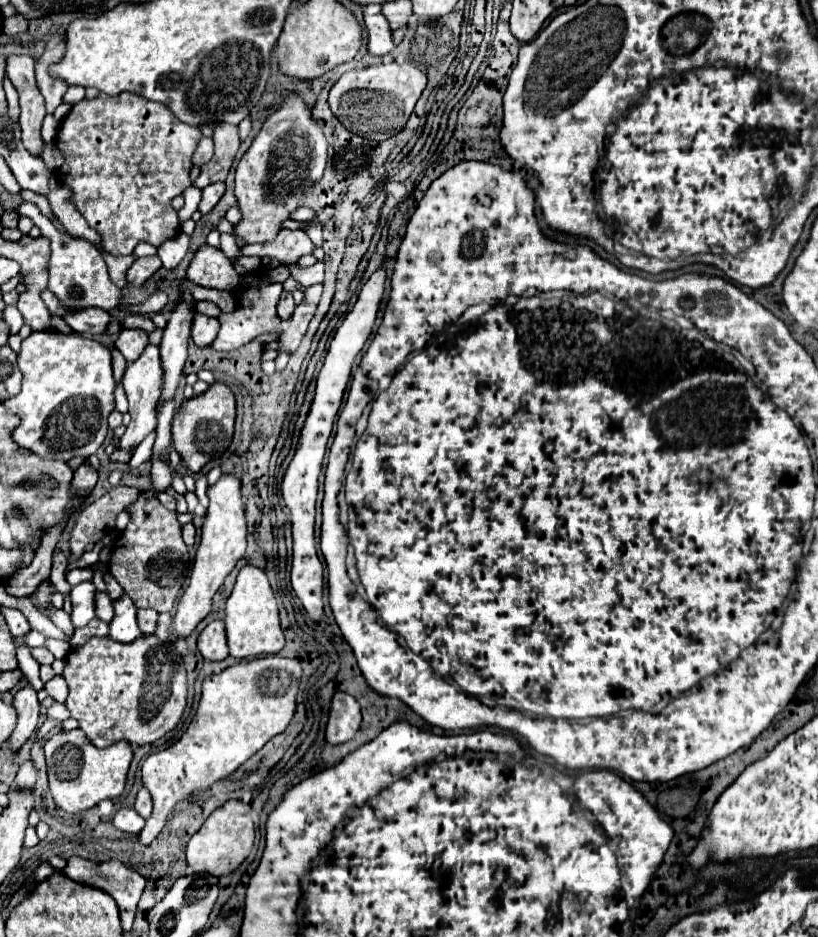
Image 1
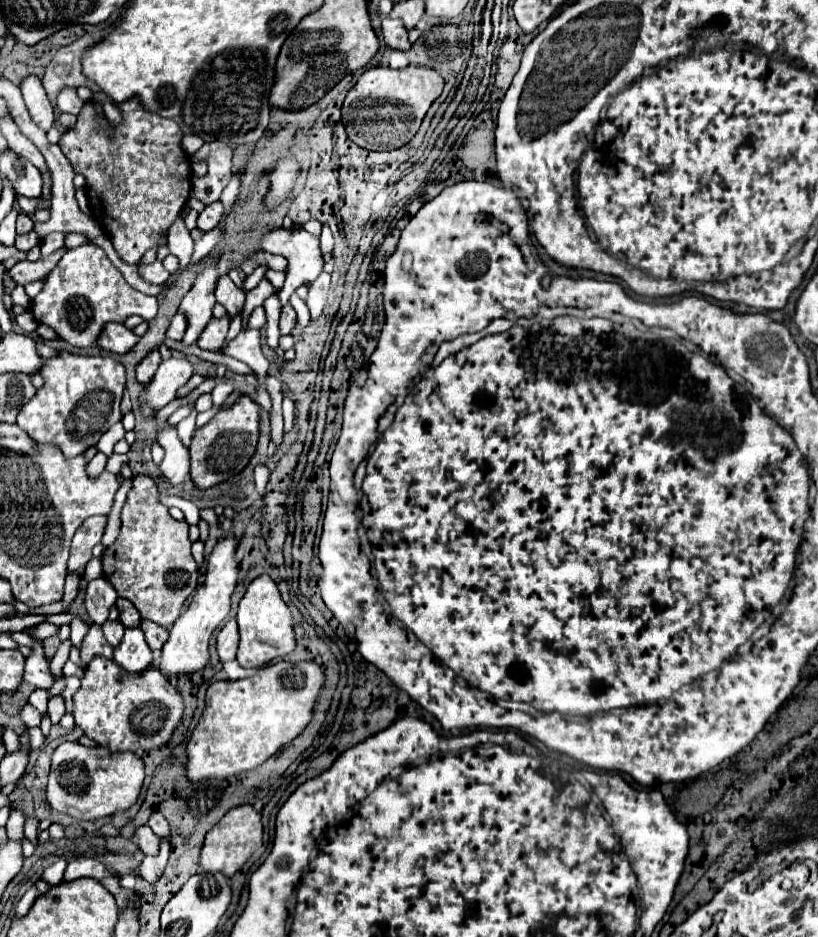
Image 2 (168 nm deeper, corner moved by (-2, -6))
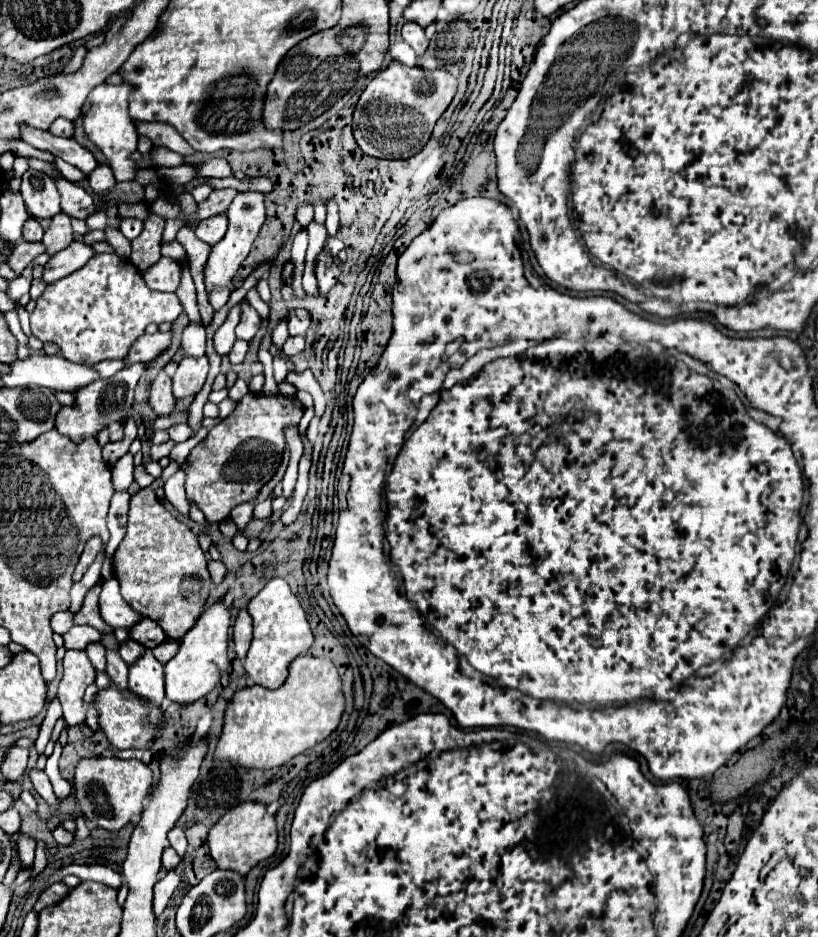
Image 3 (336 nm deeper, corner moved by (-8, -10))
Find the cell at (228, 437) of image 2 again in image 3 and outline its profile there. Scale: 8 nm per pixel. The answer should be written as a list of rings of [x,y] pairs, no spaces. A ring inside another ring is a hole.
[[[245,394],[231,416],[215,424],[205,442],[191,450],[185,468],[187,500],[195,502],[213,524],[227,520],[237,504],[255,500],[281,464],[287,446],[285,428],[297,426],[303,412],[305,408],[297,398],[281,394]]]

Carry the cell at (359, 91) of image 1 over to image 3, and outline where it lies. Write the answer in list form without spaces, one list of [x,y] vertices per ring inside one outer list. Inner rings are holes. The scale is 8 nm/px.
[[[391,62],[363,90],[355,114],[353,114],[353,134],[359,148],[373,156],[385,160],[405,160],[415,156],[431,138],[435,122],[451,104],[457,92],[457,78],[447,70],[423,70],[409,68],[401,62]]]

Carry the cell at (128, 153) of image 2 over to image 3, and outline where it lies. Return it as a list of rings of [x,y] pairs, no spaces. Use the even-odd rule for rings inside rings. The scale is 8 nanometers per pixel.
[[[153,212],[149,214],[149,218],[145,220],[145,230],[141,232],[141,236],[137,236],[131,246],[131,262],[143,272],[145,268],[153,266],[159,258],[161,258],[161,234],[165,228],[165,220],[161,216],[155,216]]]

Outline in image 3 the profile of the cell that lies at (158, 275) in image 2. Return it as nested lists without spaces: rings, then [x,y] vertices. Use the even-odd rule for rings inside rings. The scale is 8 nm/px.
[[[161,258],[143,272],[143,278],[151,290],[175,292],[181,282],[181,264],[173,258]]]

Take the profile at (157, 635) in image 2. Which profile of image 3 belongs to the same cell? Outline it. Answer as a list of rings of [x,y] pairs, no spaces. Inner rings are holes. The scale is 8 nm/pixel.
[[[167,640],[167,642],[163,642],[161,646],[153,648],[153,656],[155,656],[161,664],[167,664],[167,662],[177,654],[177,648],[179,648],[179,642],[177,642],[177,640]]]

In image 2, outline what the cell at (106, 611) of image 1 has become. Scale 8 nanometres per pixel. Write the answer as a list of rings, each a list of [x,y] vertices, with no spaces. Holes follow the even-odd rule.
[[[107,620],[103,624],[103,634],[111,646],[117,646],[121,642],[123,632],[125,632],[125,628],[123,628],[123,624],[119,624],[119,620]]]

